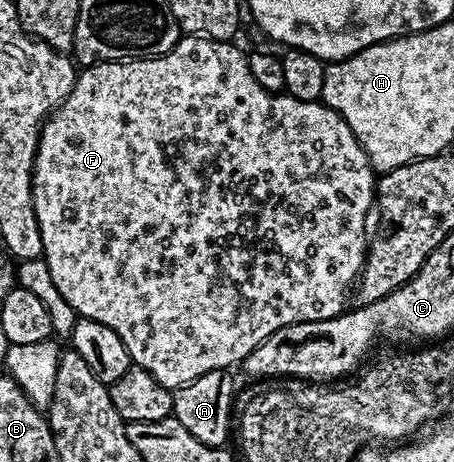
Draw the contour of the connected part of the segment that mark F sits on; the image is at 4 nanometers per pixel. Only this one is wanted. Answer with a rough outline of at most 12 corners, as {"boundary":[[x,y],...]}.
{"boundary":[[233,42],[77,72],[50,283],[185,387],[342,314],[376,172]]}

